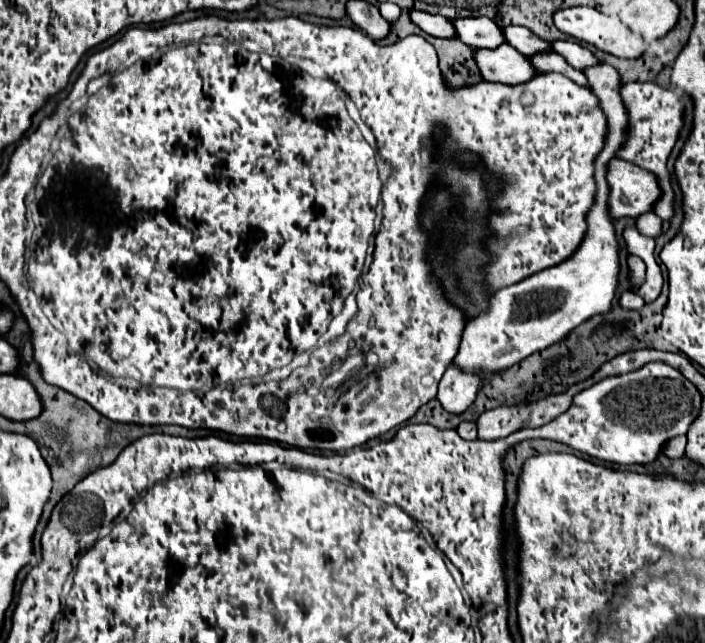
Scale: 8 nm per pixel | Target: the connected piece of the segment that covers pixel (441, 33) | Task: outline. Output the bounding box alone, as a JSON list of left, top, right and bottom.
[410,11,456,39]

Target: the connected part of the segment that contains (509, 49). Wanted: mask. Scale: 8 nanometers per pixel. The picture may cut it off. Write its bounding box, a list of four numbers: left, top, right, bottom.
[476,43,538,85]

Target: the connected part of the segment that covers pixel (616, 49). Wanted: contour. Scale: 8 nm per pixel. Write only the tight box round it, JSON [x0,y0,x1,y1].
[554,7,646,59]

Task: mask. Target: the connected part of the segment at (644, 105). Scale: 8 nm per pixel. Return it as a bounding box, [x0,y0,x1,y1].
[620,83,684,220]

